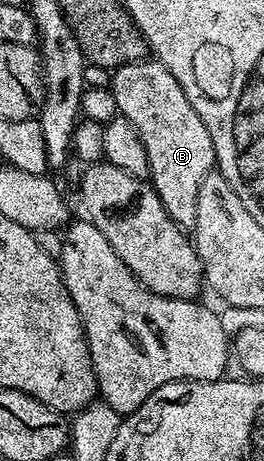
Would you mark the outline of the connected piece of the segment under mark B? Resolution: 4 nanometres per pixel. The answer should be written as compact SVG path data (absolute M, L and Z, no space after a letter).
M147 58L125 64L113 69L111 76L114 77L108 81L108 87L116 98L118 115L132 122L136 134L140 134L140 142L144 142L144 154L148 154L150 167L149 184L154 187L164 210L168 210L168 214L178 223L179 228L193 229L196 222L196 198L200 194L200 182L204 182L206 175L216 168L212 134L208 134L208 126L204 126L204 122L200 122L200 114L192 110L192 102L188 102L188 94L184 94L180 82L176 82L176 78L172 78L169 70L163 64L159 64L157 59Z

